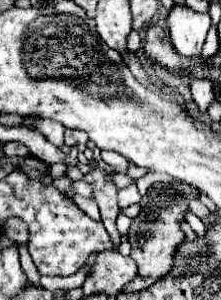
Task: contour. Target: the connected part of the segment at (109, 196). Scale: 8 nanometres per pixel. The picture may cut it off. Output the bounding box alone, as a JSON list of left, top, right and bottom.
[84,170,121,248]

